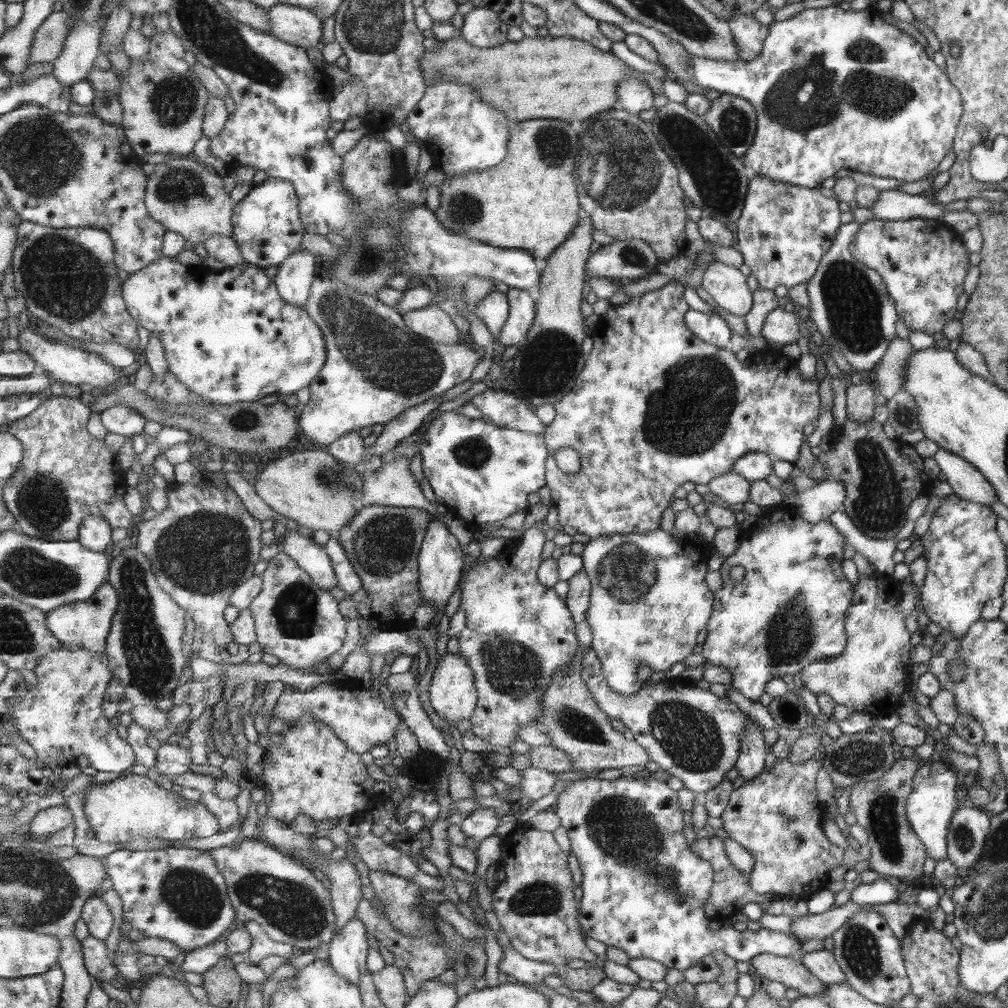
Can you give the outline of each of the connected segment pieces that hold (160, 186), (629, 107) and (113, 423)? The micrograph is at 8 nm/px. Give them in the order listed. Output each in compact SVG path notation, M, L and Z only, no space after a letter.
M169 156L166 162L157 163L148 176L146 204L155 220L159 220L169 231L182 234L194 246L202 248L203 243L213 235L233 236L232 216L236 204L225 192L223 177L210 166L201 166L199 162L177 156Z
M634 77L625 78L617 84L617 107L624 111L639 113L653 107L651 90L645 83L638 82Z
M120 404L103 411L101 413L101 421L107 433L117 433L131 438L136 434L145 432L148 420L138 410L126 404Z

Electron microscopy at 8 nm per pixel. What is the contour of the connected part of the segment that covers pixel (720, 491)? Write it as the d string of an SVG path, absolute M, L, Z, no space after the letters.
M733 470L709 480L707 487L711 495L719 497L729 505L748 501L750 483Z

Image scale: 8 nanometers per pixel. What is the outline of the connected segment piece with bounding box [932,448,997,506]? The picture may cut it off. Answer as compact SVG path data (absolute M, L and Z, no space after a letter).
M937 449L932 456L951 493L961 500L989 506L997 500L995 490L985 480L985 477L964 458L949 452L948 450Z

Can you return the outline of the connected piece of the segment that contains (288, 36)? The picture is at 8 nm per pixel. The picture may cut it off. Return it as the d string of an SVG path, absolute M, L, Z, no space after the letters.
M284 3L275 4L267 11L271 21L271 35L297 47L314 47L322 51L323 22L309 9Z

